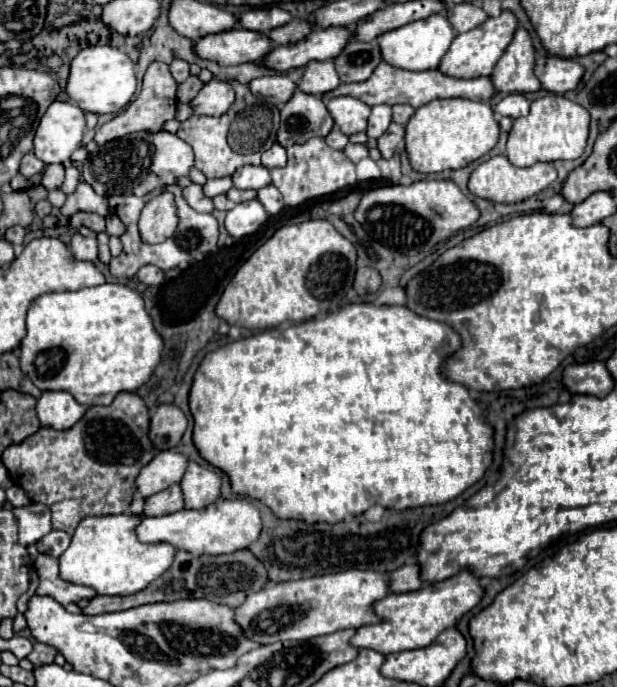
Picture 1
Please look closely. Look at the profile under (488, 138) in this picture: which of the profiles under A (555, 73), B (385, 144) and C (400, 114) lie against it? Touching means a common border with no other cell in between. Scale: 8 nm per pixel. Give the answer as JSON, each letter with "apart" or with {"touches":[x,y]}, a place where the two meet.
{"A":"apart","B":{"touches":[404,134]},"C":{"touches":[410,118]}}

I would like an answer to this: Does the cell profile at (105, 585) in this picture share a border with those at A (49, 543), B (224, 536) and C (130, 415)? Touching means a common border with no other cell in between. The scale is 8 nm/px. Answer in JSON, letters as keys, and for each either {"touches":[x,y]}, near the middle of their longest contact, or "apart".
{"A":{"touches":[67,547]},"B":{"touches":[151,542]},"C":{"touches":[96,515]}}

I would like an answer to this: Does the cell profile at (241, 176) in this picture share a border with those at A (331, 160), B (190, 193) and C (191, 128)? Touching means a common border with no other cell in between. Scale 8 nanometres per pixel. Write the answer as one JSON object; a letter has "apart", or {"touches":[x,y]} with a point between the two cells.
{"A":{"touches":[270,176]},"B":"apart","C":{"touches":[244,166]}}

